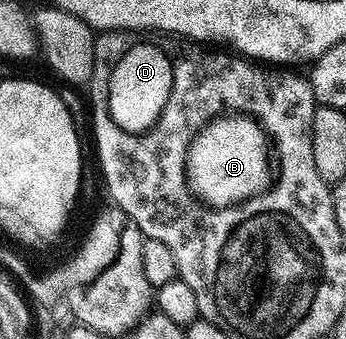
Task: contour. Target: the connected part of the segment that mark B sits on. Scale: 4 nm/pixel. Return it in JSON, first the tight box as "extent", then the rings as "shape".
{"extent":[186,121,264,203],"shape":[[[226,121],[214,125],[206,133],[208,135],[204,135],[202,139],[195,137],[186,161],[186,168],[194,177],[196,187],[202,189],[200,193],[216,203],[226,203],[234,197],[250,193],[264,173],[262,139],[254,125],[246,121]]]}

